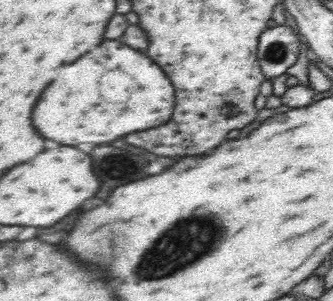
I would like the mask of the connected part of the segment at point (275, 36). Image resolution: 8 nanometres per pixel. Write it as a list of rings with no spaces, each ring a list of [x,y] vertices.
[[[277,25],[266,28],[259,38],[257,55],[264,74],[272,79],[285,74],[286,70],[296,62],[300,52],[302,40],[296,29]]]

